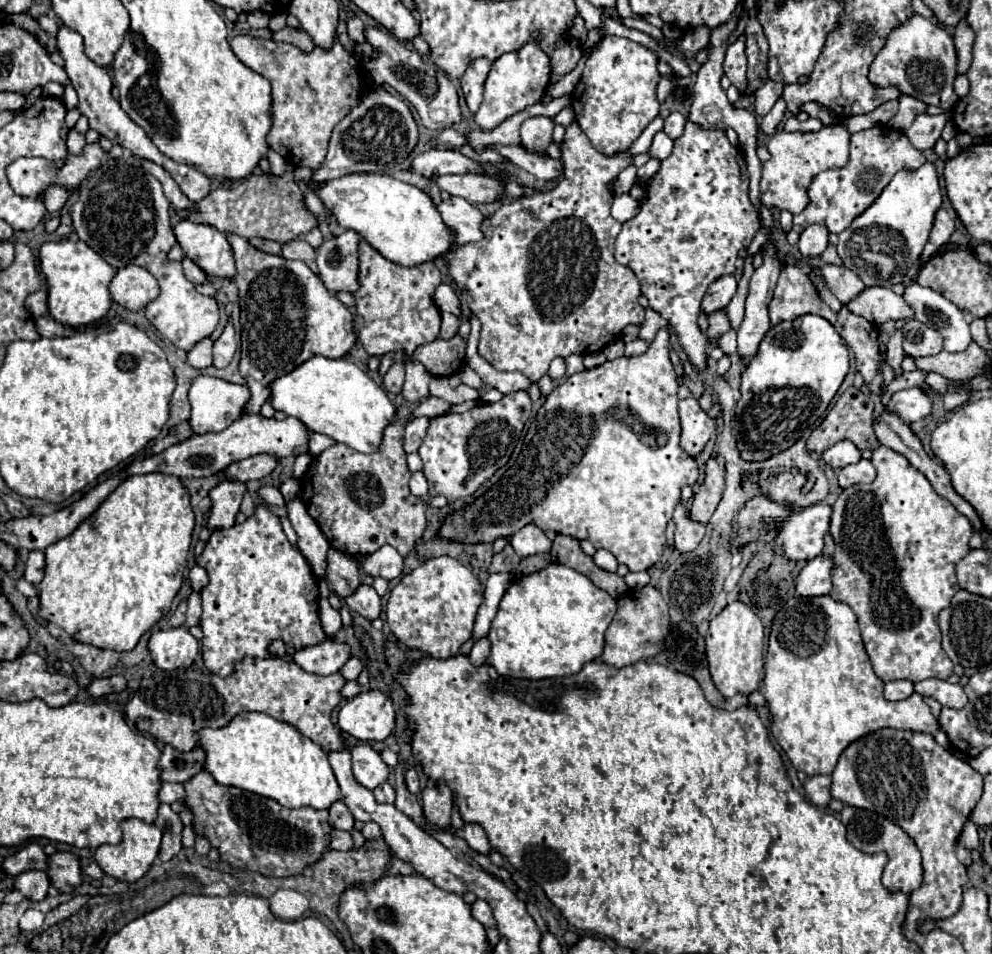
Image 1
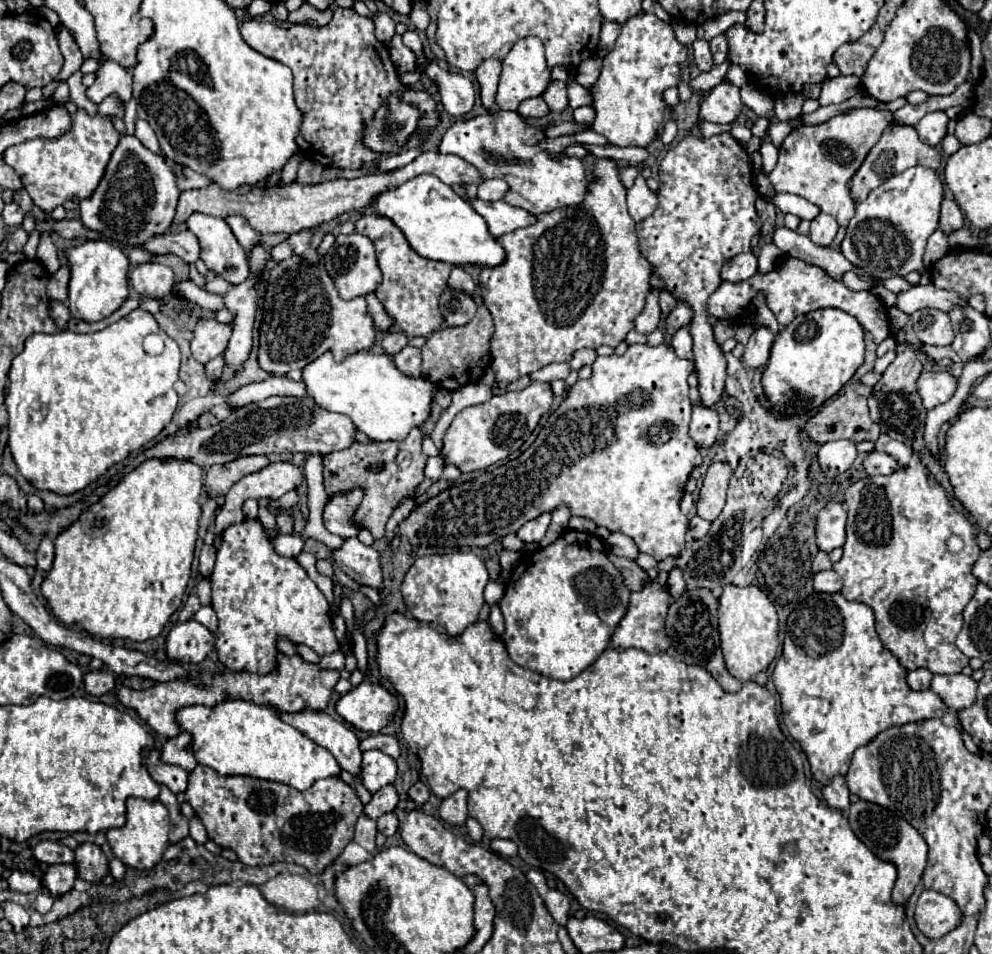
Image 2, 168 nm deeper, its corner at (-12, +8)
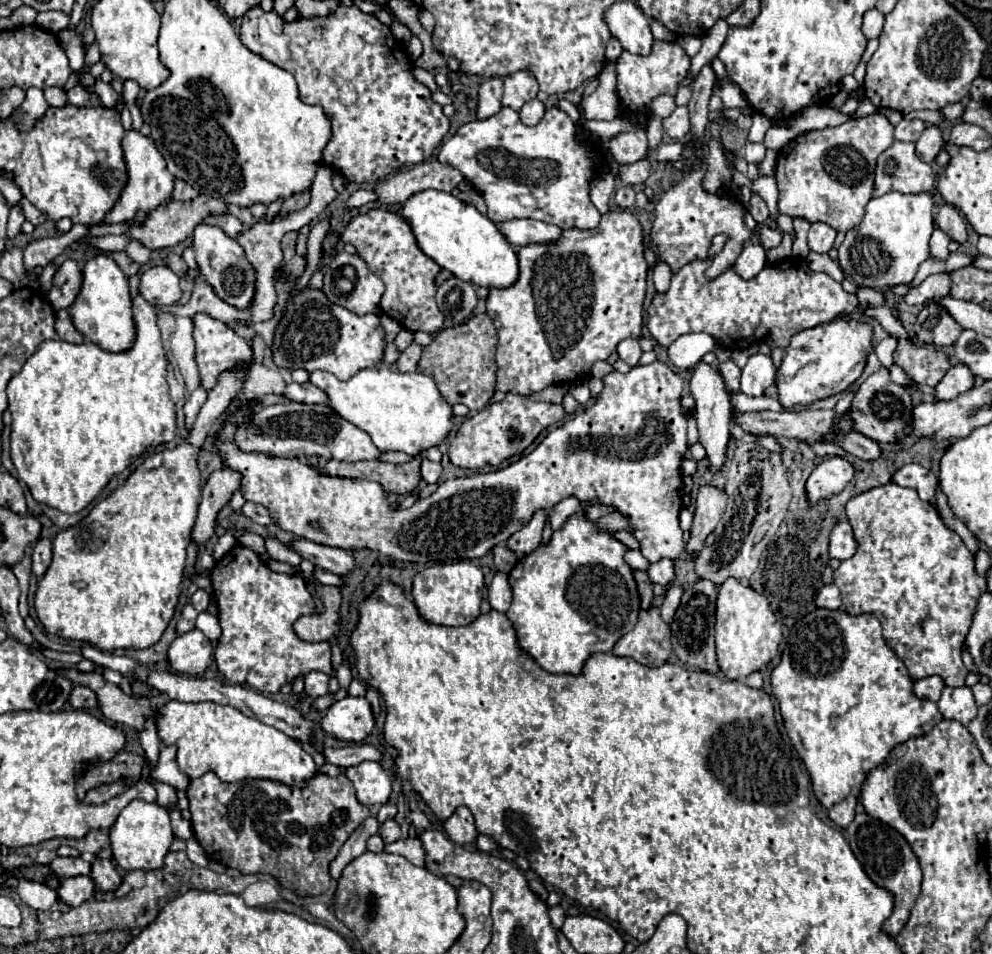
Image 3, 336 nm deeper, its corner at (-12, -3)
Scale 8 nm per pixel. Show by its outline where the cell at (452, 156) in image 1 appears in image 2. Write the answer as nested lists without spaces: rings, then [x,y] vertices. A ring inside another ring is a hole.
[[[499,111],[493,115],[481,115],[451,125],[441,139],[439,151],[459,155],[467,163],[475,165],[483,177],[507,179],[511,189],[505,201],[533,215],[547,213],[559,207],[579,205],[587,189],[585,167],[581,159],[577,157],[563,157],[561,161],[551,159],[549,153],[537,147],[539,141],[543,139],[545,133],[541,129],[527,125],[519,113]]]

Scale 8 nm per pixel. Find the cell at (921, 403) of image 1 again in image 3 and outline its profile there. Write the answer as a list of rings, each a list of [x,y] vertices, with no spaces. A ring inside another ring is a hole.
[[[955,364],[947,370],[943,380],[937,384],[935,398],[939,400],[955,398],[961,392],[967,392],[969,388],[973,388],[973,384],[975,384],[975,376],[971,374],[971,370],[965,364]]]

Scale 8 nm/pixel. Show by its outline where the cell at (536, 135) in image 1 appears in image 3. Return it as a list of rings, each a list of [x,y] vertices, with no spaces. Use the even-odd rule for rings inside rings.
[[[535,98],[535,100],[527,102],[527,106],[523,106],[519,114],[521,114],[521,122],[523,122],[523,124],[535,126],[535,124],[539,124],[539,120],[541,120],[543,114],[545,114],[545,104]]]

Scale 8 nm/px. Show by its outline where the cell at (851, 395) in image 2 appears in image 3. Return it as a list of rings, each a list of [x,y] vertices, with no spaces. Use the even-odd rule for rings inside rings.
[[[787,410],[787,412],[737,412],[735,422],[743,428],[747,434],[771,434],[775,438],[795,438],[801,442],[817,442],[821,440],[829,430],[839,432],[851,432],[853,422],[843,414],[839,426],[833,426],[833,410]]]

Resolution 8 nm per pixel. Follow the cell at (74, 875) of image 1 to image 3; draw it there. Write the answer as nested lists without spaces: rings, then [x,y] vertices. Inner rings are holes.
[[[93,860],[91,878],[95,880],[97,890],[103,890],[103,892],[115,892],[123,882],[123,878],[119,876],[111,860]]]

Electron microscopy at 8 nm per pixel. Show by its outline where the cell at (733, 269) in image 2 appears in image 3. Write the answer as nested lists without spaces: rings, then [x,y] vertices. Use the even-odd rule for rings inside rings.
[[[753,242],[753,244],[747,244],[741,250],[741,254],[739,254],[739,258],[737,258],[737,262],[735,262],[733,268],[737,270],[737,274],[741,278],[747,278],[749,280],[755,274],[759,274],[765,268],[765,264],[767,264],[765,248],[759,242]]]

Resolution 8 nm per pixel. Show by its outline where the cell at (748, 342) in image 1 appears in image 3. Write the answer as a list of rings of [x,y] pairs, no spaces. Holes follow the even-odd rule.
[[[755,354],[749,358],[741,374],[741,392],[747,396],[763,396],[763,392],[775,384],[775,366],[771,356]]]

